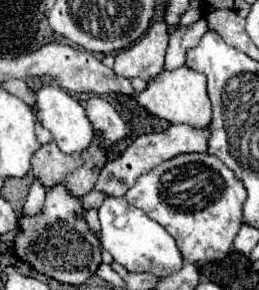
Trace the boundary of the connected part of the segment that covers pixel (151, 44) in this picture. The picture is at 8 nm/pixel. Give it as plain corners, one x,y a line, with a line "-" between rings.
161,16
155,20
147,32
133,42
129,48
121,50
115,56
113,72
123,78
143,78
149,80
163,70
163,54
167,52
167,42
171,36
171,28

